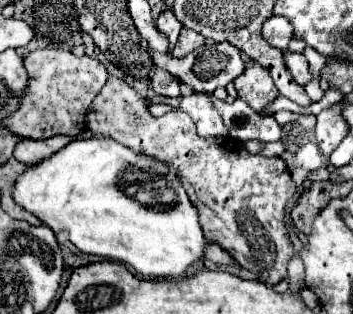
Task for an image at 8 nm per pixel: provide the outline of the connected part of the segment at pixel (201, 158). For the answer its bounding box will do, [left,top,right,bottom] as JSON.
[86,76,296,286]

